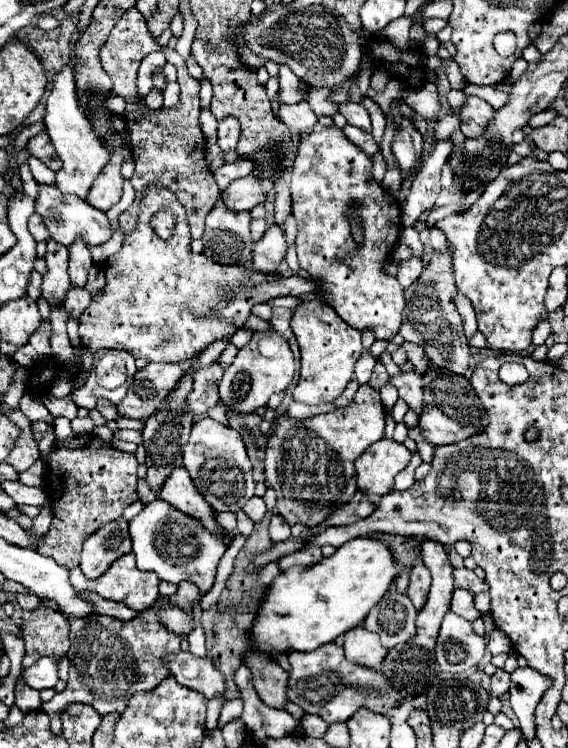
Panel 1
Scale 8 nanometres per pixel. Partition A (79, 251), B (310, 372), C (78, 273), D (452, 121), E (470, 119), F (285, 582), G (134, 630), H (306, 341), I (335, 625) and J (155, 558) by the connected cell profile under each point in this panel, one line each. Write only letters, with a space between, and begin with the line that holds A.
A C
B H
D
E
F I
G
J

